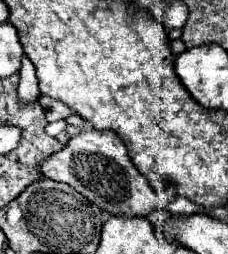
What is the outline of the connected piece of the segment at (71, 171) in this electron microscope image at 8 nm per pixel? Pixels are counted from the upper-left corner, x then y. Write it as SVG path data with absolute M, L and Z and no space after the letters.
M84 130L78 136L72 136L70 142L52 158L48 158L40 172L44 178L52 178L56 182L70 184L82 196L86 196L92 204L100 206L104 212L112 216L150 216L154 210L166 208L176 200L174 186L168 186L164 192L156 192L148 178L144 178L134 162L128 156L128 150L122 138L116 132L100 132L100 130Z

